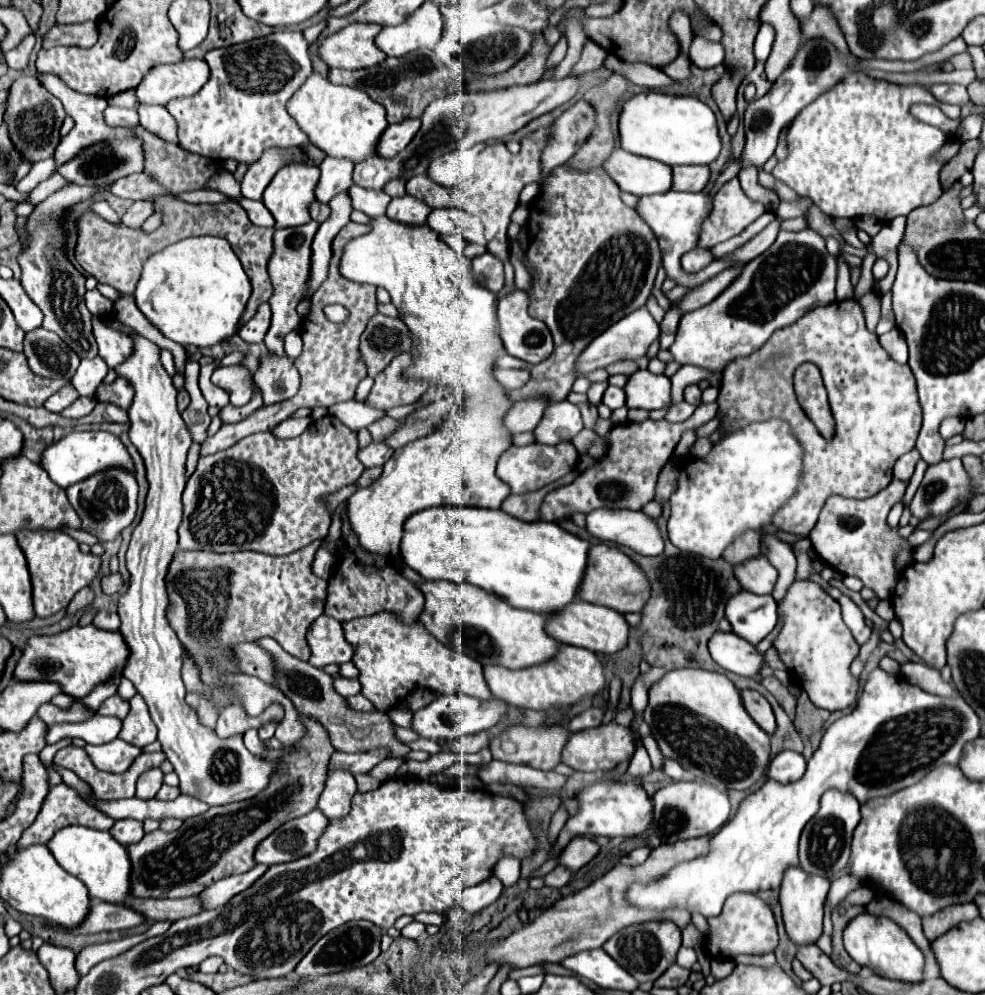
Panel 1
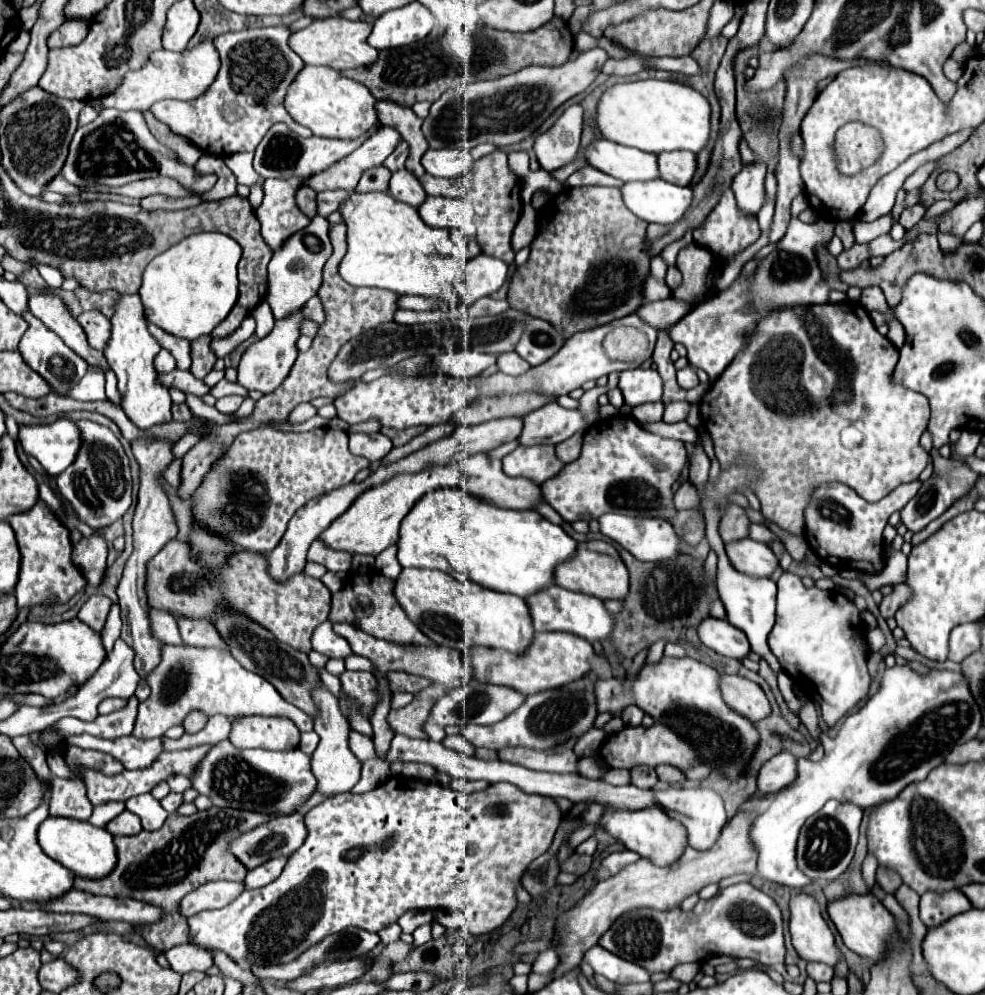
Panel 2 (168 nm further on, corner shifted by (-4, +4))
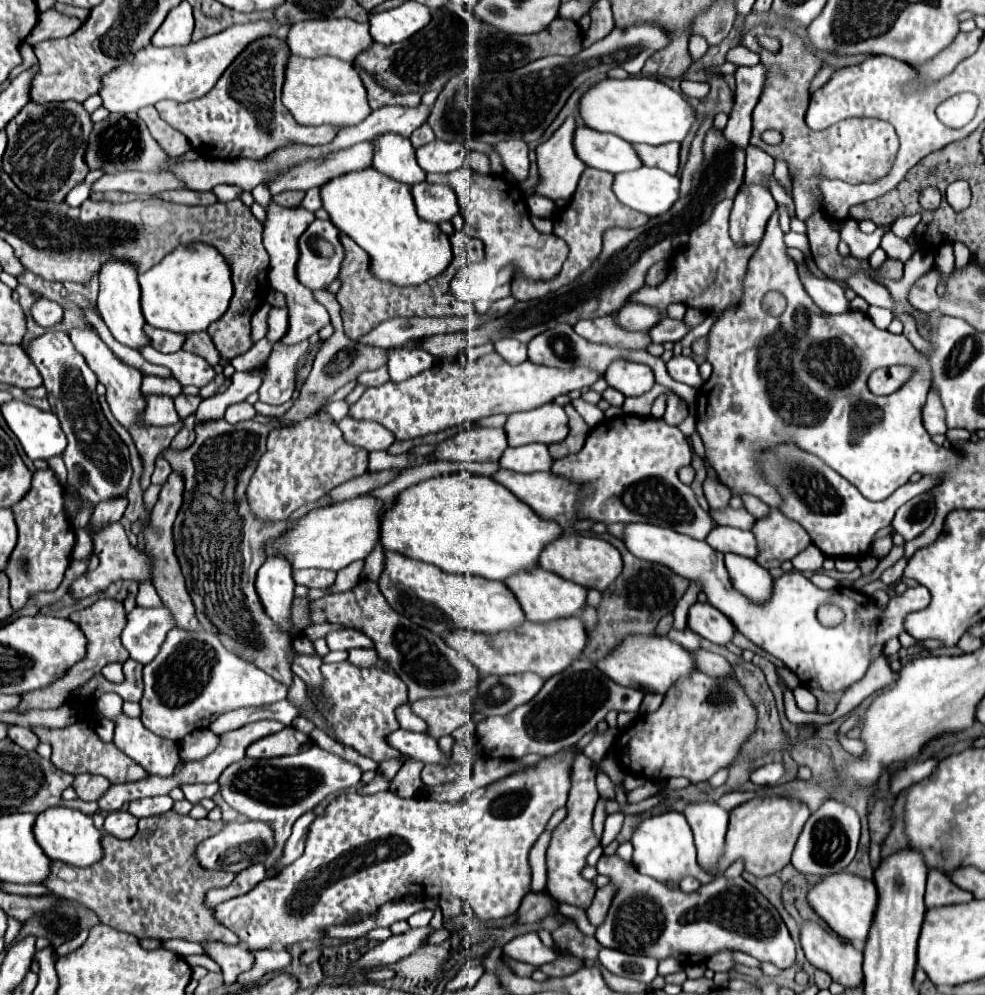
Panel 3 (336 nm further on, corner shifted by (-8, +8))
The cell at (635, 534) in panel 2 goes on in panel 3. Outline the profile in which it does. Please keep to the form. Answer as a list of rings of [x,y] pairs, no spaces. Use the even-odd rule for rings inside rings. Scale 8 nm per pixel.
[[[630,523],[626,525],[624,543],[638,559],[666,565],[680,577],[698,583],[708,597],[708,603],[724,613],[742,635],[746,635],[754,645],[762,647],[772,657],[780,659],[800,679],[800,683],[816,683],[816,687],[822,691],[848,689],[860,681],[866,675],[870,663],[884,653],[886,641],[898,637],[904,631],[906,615],[920,611],[930,603],[928,589],[918,585],[890,599],[886,607],[878,607],[870,595],[858,593],[854,589],[818,589],[800,571],[790,571],[774,579],[770,599],[764,603],[754,603],[734,589],[724,567],[724,555],[714,549],[710,551],[706,541],[698,541],[650,523]],[[822,603],[834,603],[844,609],[844,621],[836,627],[820,625],[816,619],[816,609]]]

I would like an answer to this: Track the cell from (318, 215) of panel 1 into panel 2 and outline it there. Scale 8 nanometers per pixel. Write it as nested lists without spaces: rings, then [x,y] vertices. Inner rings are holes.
[[[302,187],[300,193],[296,193],[296,203],[300,207],[300,211],[304,215],[308,215],[310,219],[318,215],[318,201],[316,201],[316,191],[312,187]]]

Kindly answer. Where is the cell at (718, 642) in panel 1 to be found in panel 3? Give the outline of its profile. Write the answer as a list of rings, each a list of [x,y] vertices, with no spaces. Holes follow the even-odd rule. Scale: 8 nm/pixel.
[[[700,601],[690,605],[688,609],[688,629],[718,645],[726,645],[728,641],[732,641],[734,635],[730,619],[714,609],[710,603]]]

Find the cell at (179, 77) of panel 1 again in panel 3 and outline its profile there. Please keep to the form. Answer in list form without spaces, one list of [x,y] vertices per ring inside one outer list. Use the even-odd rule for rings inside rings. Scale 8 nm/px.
[[[254,21],[244,25],[232,25],[224,33],[216,33],[186,47],[158,49],[154,45],[148,45],[140,49],[140,53],[136,53],[130,63],[116,67],[102,77],[102,89],[98,91],[98,95],[102,97],[102,105],[110,113],[136,113],[138,109],[154,105],[162,99],[186,103],[204,97],[216,85],[228,65],[250,43],[258,41],[260,37],[270,37],[274,33],[274,27],[274,21]]]

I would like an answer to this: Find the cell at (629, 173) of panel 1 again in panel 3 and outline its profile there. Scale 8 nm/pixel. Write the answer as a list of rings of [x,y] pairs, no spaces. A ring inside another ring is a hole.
[[[578,125],[574,131],[574,151],[582,163],[594,169],[622,173],[640,167],[632,145],[618,135],[600,133],[590,127]]]

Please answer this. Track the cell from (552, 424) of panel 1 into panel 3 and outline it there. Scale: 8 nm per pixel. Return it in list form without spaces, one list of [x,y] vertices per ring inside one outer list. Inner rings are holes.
[[[556,403],[536,407],[532,411],[512,413],[504,425],[510,447],[528,443],[558,443],[568,435],[568,417]]]

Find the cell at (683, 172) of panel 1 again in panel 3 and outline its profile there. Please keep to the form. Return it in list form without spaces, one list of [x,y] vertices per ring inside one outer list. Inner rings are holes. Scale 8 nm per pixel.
[[[664,143],[658,147],[652,145],[632,145],[636,155],[640,157],[642,165],[664,169],[670,175],[678,173],[678,151],[680,143]]]

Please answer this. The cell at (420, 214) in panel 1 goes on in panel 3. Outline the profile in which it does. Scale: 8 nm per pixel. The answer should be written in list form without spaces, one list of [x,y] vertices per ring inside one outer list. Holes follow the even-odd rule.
[[[382,133],[372,139],[374,159],[372,165],[386,173],[388,177],[402,181],[406,185],[414,185],[416,181],[424,181],[426,173],[416,163],[414,147],[408,137],[398,133]]]

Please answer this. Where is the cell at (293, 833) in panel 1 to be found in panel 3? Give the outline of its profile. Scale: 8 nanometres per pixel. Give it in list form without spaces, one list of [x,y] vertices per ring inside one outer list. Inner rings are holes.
[[[244,821],[244,823],[226,823],[224,829],[220,829],[220,833],[216,833],[214,837],[204,839],[196,847],[194,857],[204,869],[240,873],[242,869],[246,869],[254,863],[264,863],[272,849],[274,849],[272,829],[262,821]]]

